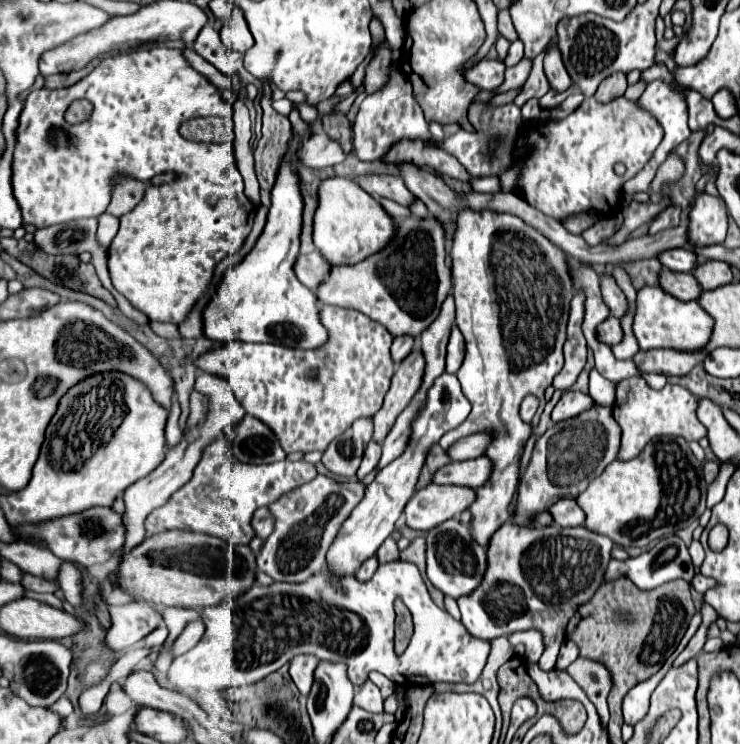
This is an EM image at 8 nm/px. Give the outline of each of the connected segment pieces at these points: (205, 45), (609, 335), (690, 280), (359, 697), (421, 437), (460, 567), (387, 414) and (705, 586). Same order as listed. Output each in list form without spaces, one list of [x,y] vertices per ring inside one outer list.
[[[210,25],[202,29],[202,33],[196,37],[192,47],[200,57],[204,57],[210,65],[214,65],[220,73],[230,77],[236,71],[234,61],[228,55],[228,49],[224,47],[224,43],[220,41],[220,35]]]
[[[608,317],[606,321],[602,321],[602,325],[598,325],[596,333],[598,333],[598,341],[602,341],[606,345],[616,345],[622,341],[622,329],[620,329],[620,321],[616,317]]]
[[[662,269],[658,273],[658,283],[666,293],[682,301],[694,301],[700,293],[700,285],[692,273],[674,273],[670,269]]]
[[[366,681],[364,685],[360,685],[354,695],[354,705],[370,713],[382,713],[382,703],[384,699],[380,697],[380,689],[372,681]]]
[[[442,373],[434,381],[430,391],[426,393],[426,403],[416,413],[416,417],[410,425],[410,441],[406,445],[406,451],[398,459],[394,459],[390,465],[386,465],[382,471],[378,471],[376,479],[370,485],[366,485],[364,499],[360,501],[360,505],[352,511],[352,515],[344,521],[342,529],[338,531],[338,537],[334,539],[334,543],[326,555],[328,567],[334,575],[354,575],[358,571],[358,567],[362,565],[362,561],[366,561],[368,557],[372,557],[378,551],[378,547],[384,543],[384,539],[394,531],[404,505],[414,495],[418,475],[424,467],[430,447],[436,441],[440,441],[440,437],[444,433],[452,431],[460,423],[464,423],[468,413],[470,413],[470,403],[462,395],[456,375]]]
[[[450,519],[424,533],[426,539],[426,575],[430,583],[454,599],[474,591],[486,571],[486,549],[470,537],[470,525],[462,525],[458,519]]]
[[[414,349],[404,361],[398,363],[394,371],[392,385],[384,397],[382,409],[374,415],[374,441],[382,443],[390,433],[396,417],[408,407],[412,397],[418,393],[424,377],[424,355],[420,349]]]
[[[696,573],[694,575],[694,579],[692,579],[692,585],[696,587],[696,591],[698,593],[704,593],[704,591],[708,591],[708,589],[712,589],[712,585],[714,585],[716,581],[712,579],[712,577],[706,577],[706,575],[702,575],[702,573]]]

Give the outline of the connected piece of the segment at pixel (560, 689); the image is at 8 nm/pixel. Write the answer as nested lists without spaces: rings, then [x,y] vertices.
[[[526,663],[528,675],[538,685],[540,697],[544,701],[558,701],[558,699],[576,699],[582,701],[588,713],[596,713],[594,705],[588,701],[586,693],[578,687],[578,683],[566,671],[542,671],[536,663]]]

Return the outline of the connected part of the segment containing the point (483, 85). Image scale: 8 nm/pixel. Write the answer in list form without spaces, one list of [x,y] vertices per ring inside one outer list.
[[[482,59],[478,65],[468,69],[464,73],[464,79],[478,89],[484,91],[494,91],[502,81],[504,81],[504,63],[502,61],[492,61],[492,59]]]

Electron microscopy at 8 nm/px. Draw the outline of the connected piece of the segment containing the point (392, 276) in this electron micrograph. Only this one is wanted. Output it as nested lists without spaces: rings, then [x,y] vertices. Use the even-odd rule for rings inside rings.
[[[410,215],[396,223],[394,237],[390,239],[390,245],[386,245],[386,249],[380,249],[378,253],[366,257],[366,261],[358,261],[354,265],[334,265],[330,269],[326,281],[322,281],[322,285],[318,285],[316,297],[318,297],[318,303],[322,303],[322,305],[338,305],[338,307],[356,309],[356,311],[368,315],[370,319],[382,323],[394,337],[398,337],[398,335],[418,337],[430,325],[430,321],[434,321],[438,317],[440,305],[446,299],[448,291],[452,289],[450,269],[446,267],[444,259],[446,259],[444,225],[432,215],[428,215],[424,219]]]

